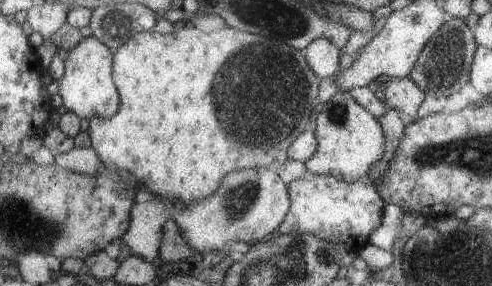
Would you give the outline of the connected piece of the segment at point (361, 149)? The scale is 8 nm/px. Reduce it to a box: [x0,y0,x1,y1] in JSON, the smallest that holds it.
[304,91,384,183]

